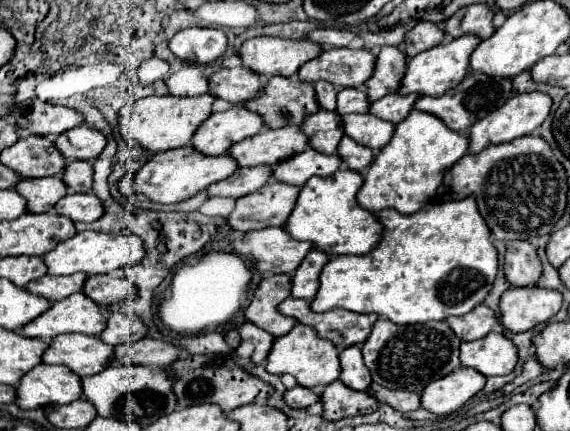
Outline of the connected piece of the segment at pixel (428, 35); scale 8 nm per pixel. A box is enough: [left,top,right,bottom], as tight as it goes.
[406,21,444,57]

